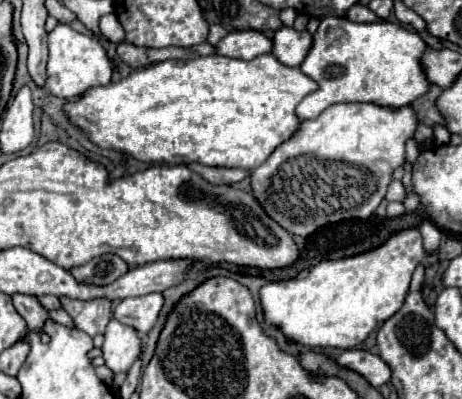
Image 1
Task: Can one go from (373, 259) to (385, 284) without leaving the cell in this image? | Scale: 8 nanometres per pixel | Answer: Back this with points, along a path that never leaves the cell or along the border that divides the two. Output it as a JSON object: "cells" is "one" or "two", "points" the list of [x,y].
{"cells":"one","points":[[387,281]]}

